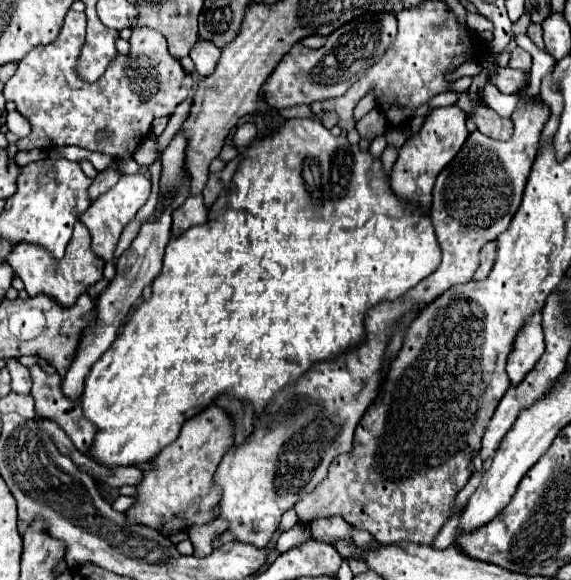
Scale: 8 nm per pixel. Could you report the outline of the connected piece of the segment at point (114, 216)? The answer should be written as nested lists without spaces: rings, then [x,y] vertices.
[[[136,173],[136,175],[122,175],[120,181],[108,193],[104,193],[100,199],[90,203],[90,207],[84,211],[80,221],[88,227],[92,237],[92,251],[98,257],[102,257],[104,261],[114,259],[114,249],[122,229],[134,219],[138,209],[146,203],[148,195],[150,195],[150,179],[144,173]]]

